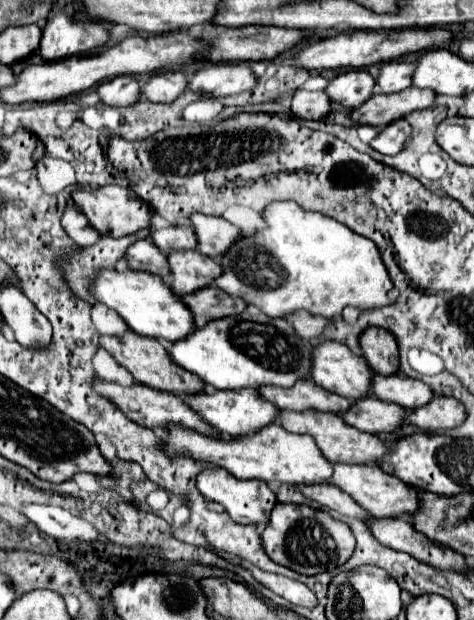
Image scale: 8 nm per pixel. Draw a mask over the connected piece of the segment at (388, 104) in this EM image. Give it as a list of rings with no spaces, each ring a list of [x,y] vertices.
[[[415,86],[399,94],[377,94],[353,110],[351,120],[355,124],[387,126],[399,118],[405,118],[409,112],[433,106],[435,98],[437,94],[433,90],[421,90]]]

